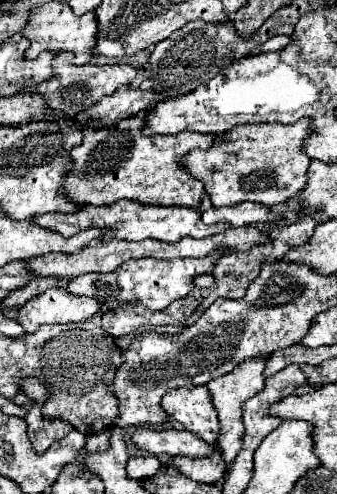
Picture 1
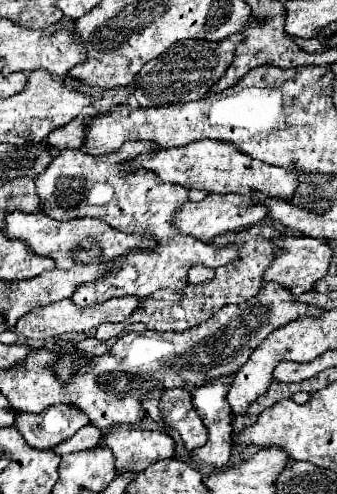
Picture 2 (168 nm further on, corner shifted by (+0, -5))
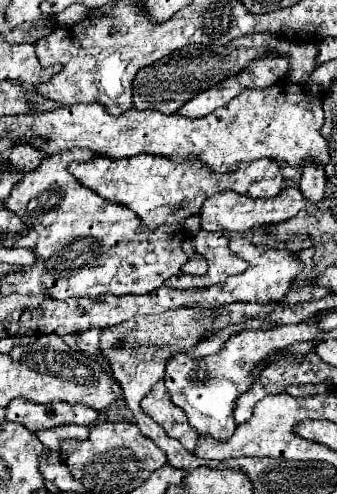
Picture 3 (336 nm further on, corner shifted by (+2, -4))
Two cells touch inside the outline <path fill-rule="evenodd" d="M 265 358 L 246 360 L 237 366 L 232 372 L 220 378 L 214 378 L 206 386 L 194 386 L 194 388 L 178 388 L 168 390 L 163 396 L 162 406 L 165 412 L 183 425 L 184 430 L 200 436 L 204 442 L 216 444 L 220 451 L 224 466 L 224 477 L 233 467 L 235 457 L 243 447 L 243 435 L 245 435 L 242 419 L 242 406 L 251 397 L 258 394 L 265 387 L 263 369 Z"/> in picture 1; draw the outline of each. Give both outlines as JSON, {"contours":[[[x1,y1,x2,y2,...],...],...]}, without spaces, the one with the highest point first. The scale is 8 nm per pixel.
{"contours":[[[260,357,246,360,239,364,232,372,220,378,214,378,206,384,209,393,211,393,212,402,220,423,220,436,217,439,216,445,221,453,224,466,226,466,224,477,227,476,228,470,233,467,235,457,243,447,245,428,242,419,242,406,265,387,266,378,263,376,265,362,266,359]],[[207,386,168,390,162,406,172,420,183,425,184,430,197,434,204,442,216,444,220,423]]]}

